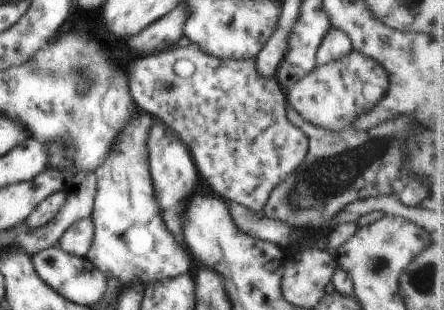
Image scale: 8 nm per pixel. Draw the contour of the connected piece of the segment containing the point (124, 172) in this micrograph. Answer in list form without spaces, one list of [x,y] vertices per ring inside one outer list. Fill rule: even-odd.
[[[143,110],[125,124],[114,141],[114,148],[94,171],[97,193],[91,219],[94,238],[86,258],[105,275],[113,276],[121,285],[121,292],[133,282],[141,282],[144,289],[154,281],[175,277],[189,271],[191,257],[163,227],[150,174],[148,139],[154,117]]]

